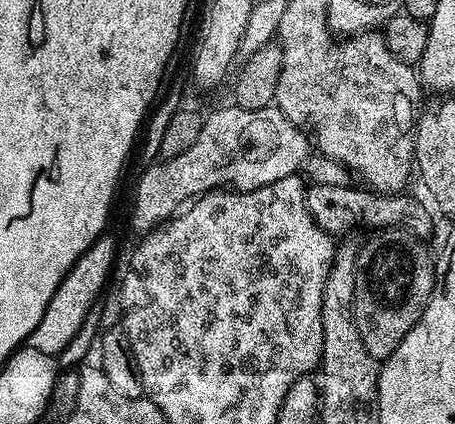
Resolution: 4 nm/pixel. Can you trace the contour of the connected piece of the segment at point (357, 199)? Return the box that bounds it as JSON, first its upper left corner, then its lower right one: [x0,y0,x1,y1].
[307,182,431,240]

